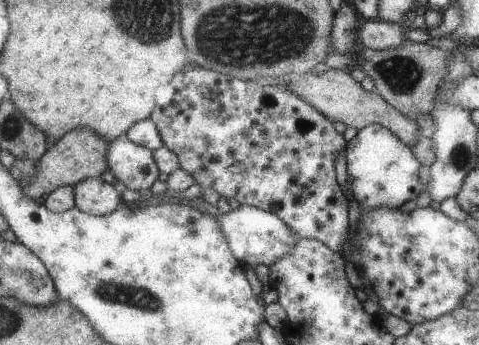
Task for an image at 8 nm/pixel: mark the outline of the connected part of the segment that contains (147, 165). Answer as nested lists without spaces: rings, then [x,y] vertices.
[[[125,136],[110,142],[107,161],[116,179],[135,191],[144,192],[153,187],[161,175],[154,151],[127,140]]]

